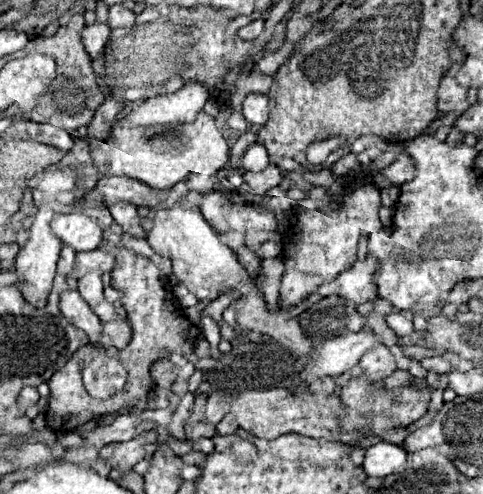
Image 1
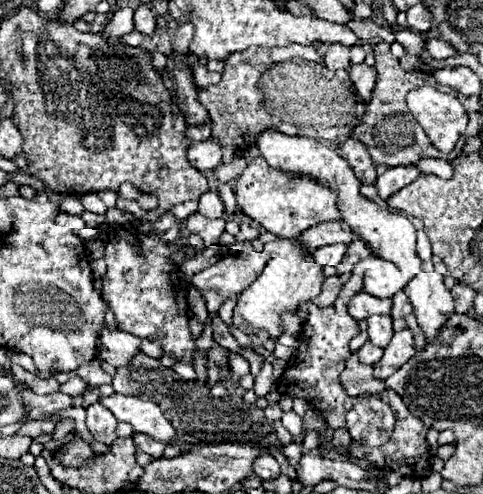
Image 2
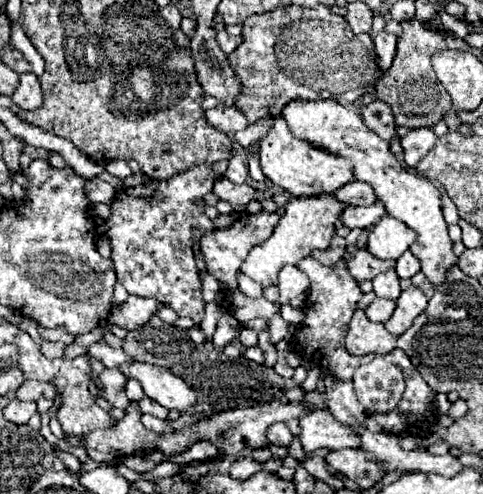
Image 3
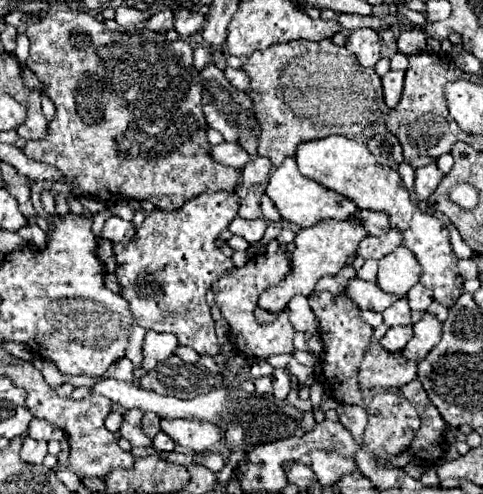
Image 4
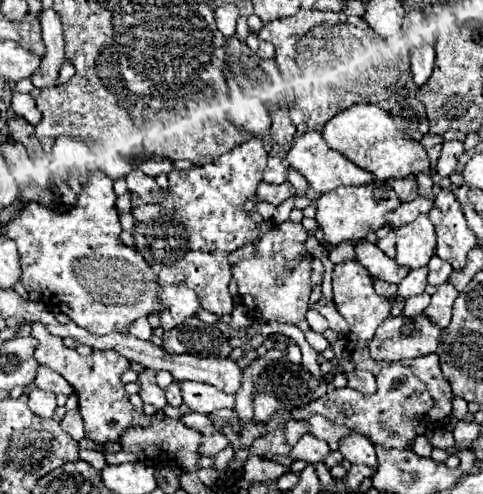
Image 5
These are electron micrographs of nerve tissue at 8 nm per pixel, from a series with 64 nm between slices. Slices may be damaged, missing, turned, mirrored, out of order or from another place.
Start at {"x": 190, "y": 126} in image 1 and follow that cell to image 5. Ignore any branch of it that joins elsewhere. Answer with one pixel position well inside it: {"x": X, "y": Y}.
{"x": 325, "y": 169}

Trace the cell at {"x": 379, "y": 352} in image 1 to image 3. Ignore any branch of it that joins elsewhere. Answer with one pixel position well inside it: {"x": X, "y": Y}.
{"x": 112, "y": 381}

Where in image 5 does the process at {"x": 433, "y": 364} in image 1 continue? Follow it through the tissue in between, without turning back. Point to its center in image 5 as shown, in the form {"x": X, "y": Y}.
{"x": 47, "y": 380}

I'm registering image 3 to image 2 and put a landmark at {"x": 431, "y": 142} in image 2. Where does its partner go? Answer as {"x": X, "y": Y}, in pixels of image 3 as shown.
{"x": 455, "y": 106}

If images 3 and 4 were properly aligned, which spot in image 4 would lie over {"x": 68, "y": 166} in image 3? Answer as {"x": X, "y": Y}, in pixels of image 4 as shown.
{"x": 79, "y": 205}

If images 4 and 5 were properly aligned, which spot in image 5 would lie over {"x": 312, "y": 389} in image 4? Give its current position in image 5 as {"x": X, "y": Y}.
{"x": 324, "y": 358}

